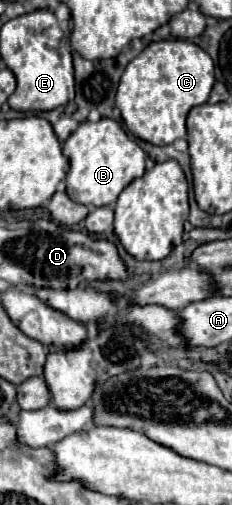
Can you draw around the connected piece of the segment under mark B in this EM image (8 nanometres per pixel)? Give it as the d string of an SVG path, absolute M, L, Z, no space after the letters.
M101 118L95 124L87 120L81 122L79 128L65 140L63 154L71 164L65 178L67 194L73 202L85 206L115 204L123 188L145 172L145 152L125 134L121 124L109 118Z

